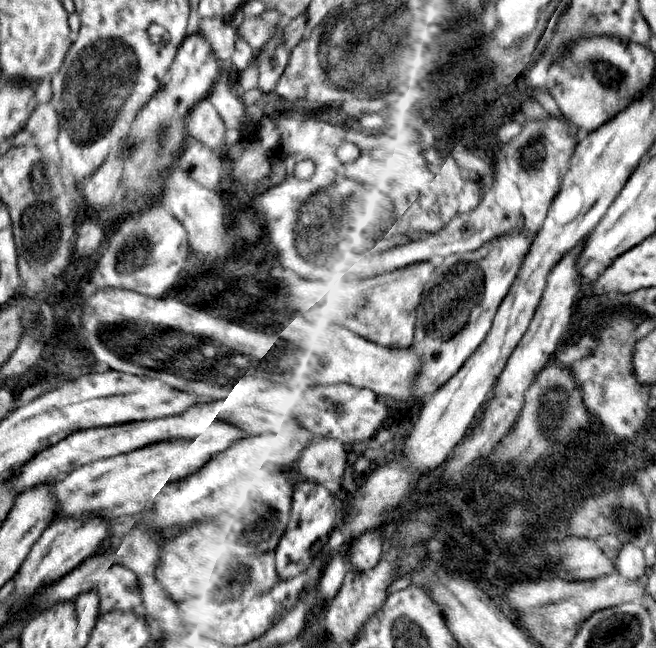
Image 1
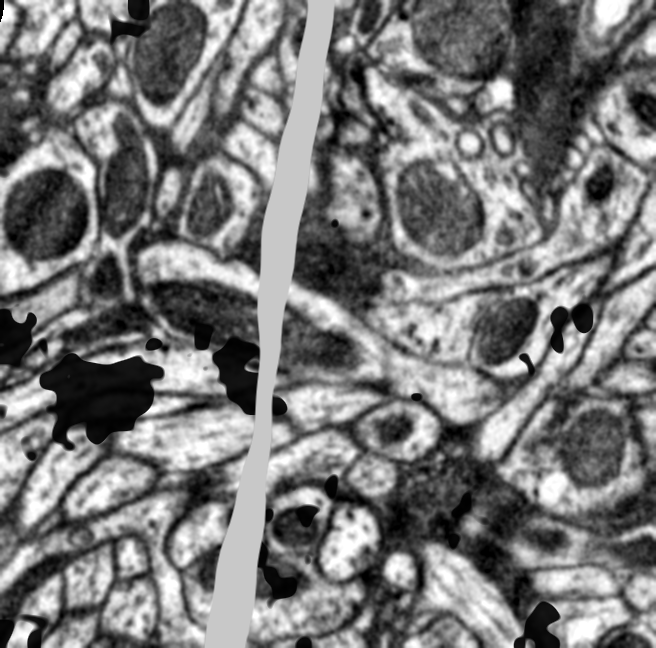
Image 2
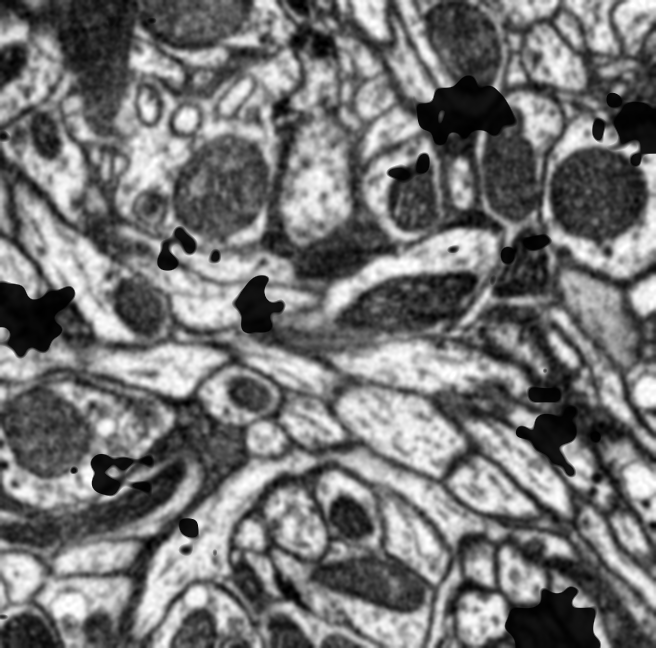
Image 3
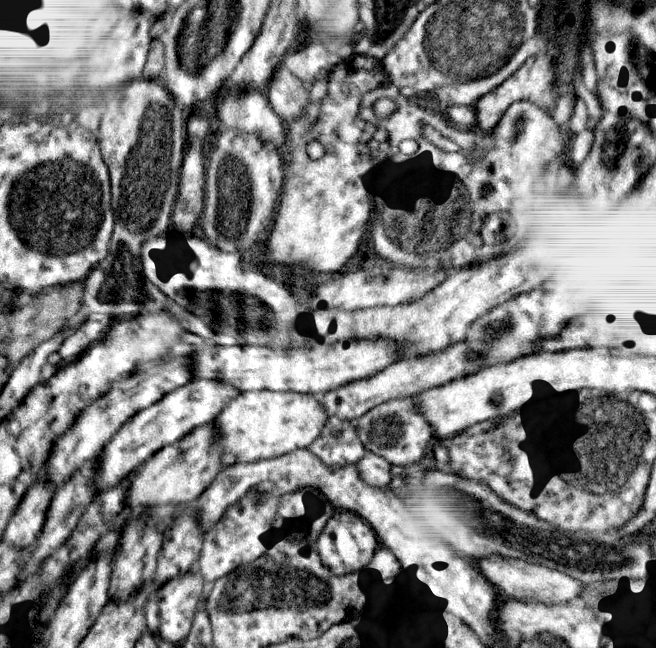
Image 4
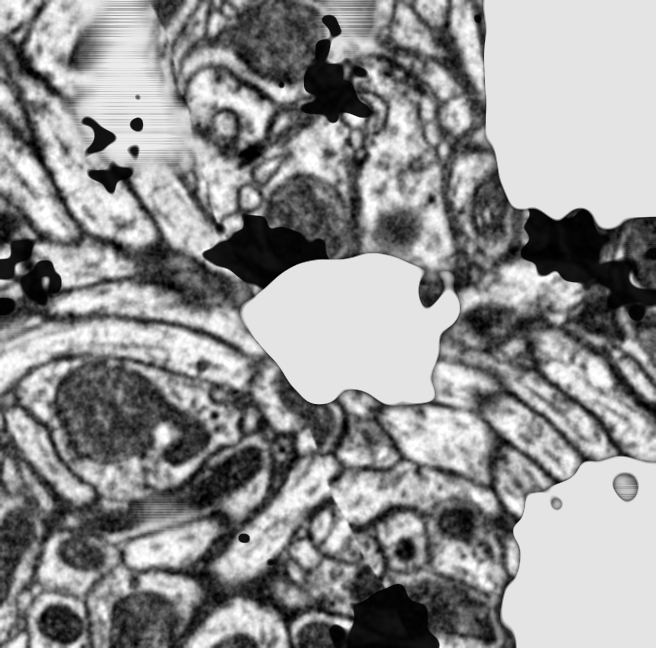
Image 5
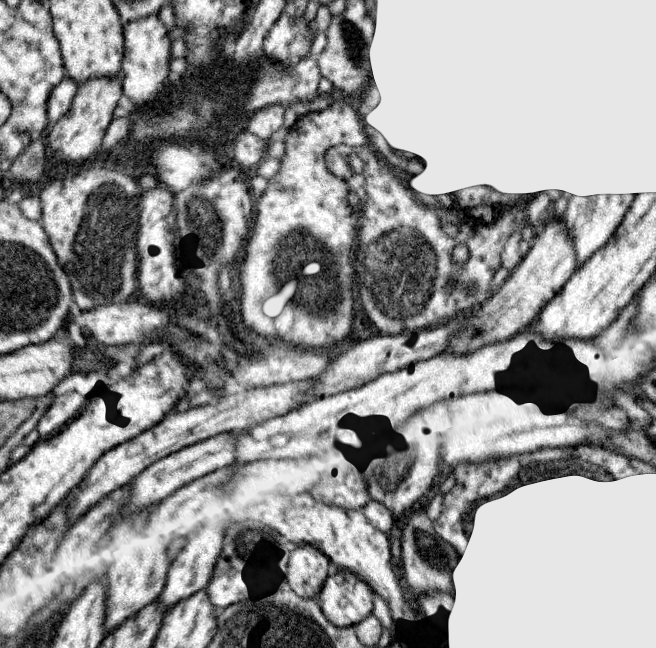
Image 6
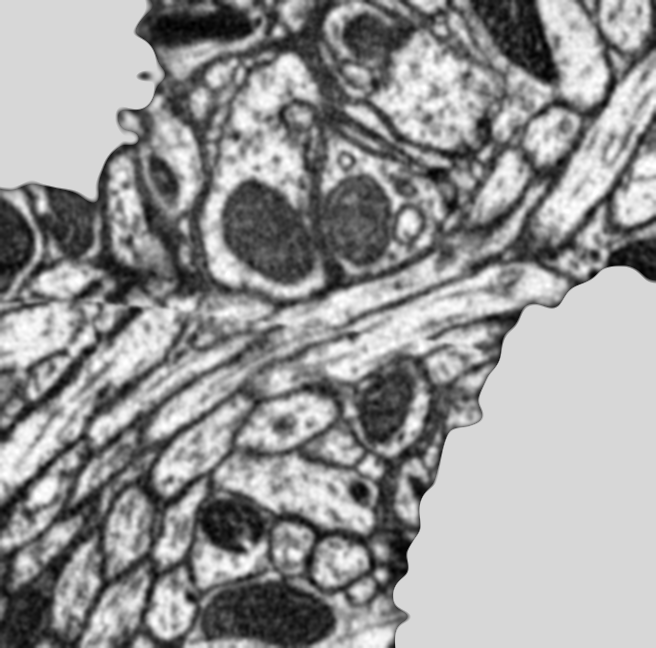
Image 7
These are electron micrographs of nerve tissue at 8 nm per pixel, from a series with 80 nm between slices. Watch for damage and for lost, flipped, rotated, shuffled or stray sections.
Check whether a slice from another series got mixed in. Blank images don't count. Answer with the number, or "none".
none

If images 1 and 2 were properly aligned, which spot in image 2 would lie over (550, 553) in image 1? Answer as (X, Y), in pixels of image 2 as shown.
(577, 577)

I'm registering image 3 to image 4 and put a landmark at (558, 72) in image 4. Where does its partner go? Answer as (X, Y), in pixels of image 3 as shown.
(107, 55)

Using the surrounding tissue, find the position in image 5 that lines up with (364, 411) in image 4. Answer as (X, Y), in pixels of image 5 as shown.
(344, 410)

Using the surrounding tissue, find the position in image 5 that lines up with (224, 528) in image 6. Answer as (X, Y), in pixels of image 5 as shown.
(487, 505)

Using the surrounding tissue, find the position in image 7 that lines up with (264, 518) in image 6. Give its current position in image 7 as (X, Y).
(237, 491)

